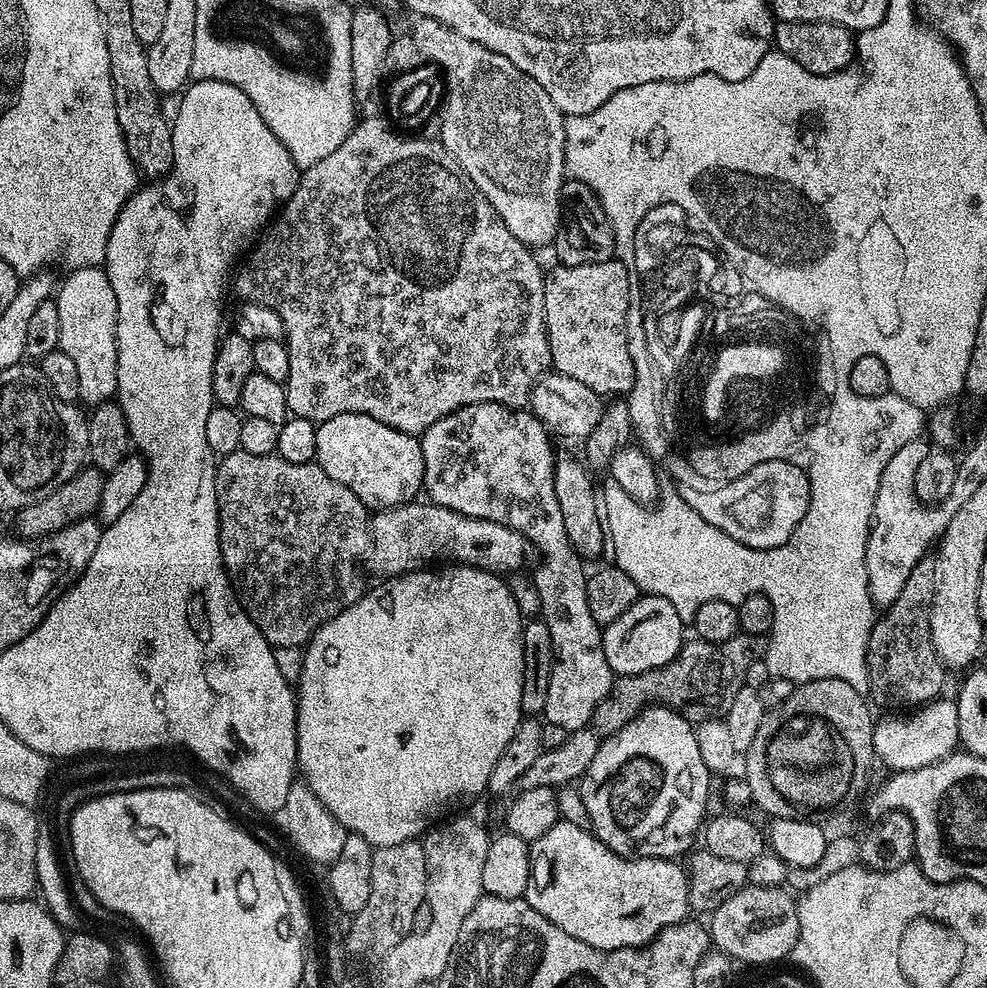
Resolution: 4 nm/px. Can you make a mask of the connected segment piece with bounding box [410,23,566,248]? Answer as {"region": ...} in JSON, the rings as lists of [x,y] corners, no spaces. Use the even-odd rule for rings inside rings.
{"region":[[[438,23],[438,28],[411,27],[413,43],[422,52],[425,61],[436,65],[446,77],[446,93],[438,113],[440,133],[438,138],[444,149],[451,154],[466,170],[470,178],[483,192],[484,197],[492,203],[492,208],[502,218],[503,224],[519,241],[531,248],[548,245],[555,239],[560,228],[560,216],[563,212],[561,188],[566,179],[565,142],[566,130],[564,113],[550,102],[550,94],[534,82],[525,72],[520,72],[510,58],[474,42],[462,38],[462,34]],[[520,112],[532,112],[525,120],[516,121]],[[466,133],[470,145],[462,148],[458,134]]]}

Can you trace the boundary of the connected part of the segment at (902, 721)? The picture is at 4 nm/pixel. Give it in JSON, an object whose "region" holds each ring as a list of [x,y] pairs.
{"region":[[[937,698],[907,714],[884,714],[875,721],[872,730],[872,751],[892,772],[913,772],[922,766],[930,766],[951,752],[960,744],[958,734],[958,710],[951,699]]]}

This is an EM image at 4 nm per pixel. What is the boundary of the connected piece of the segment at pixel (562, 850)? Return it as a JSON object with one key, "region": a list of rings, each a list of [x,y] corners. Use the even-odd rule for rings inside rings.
{"region":[[[559,819],[542,838],[531,841],[532,879],[526,899],[538,914],[545,916],[570,938],[613,952],[619,948],[640,948],[662,931],[689,919],[692,903],[688,874],[683,863],[663,856],[619,856],[588,828]]]}

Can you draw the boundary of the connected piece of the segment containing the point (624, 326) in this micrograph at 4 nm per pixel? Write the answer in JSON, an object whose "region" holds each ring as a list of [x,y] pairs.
{"region":[[[623,259],[582,266],[560,264],[548,268],[544,278],[544,313],[550,342],[551,367],[594,390],[601,398],[620,398],[638,383],[638,366],[628,349],[628,271]]]}

